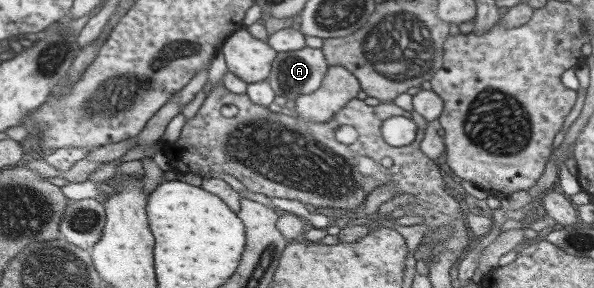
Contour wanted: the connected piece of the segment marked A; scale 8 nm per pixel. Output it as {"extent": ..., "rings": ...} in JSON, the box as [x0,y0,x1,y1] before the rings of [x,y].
{"extent":[265,46,327,101],"rings":[[[304,46],[299,50],[276,53],[265,80],[275,96],[285,96],[293,101],[316,90],[327,67],[321,49]]]}

